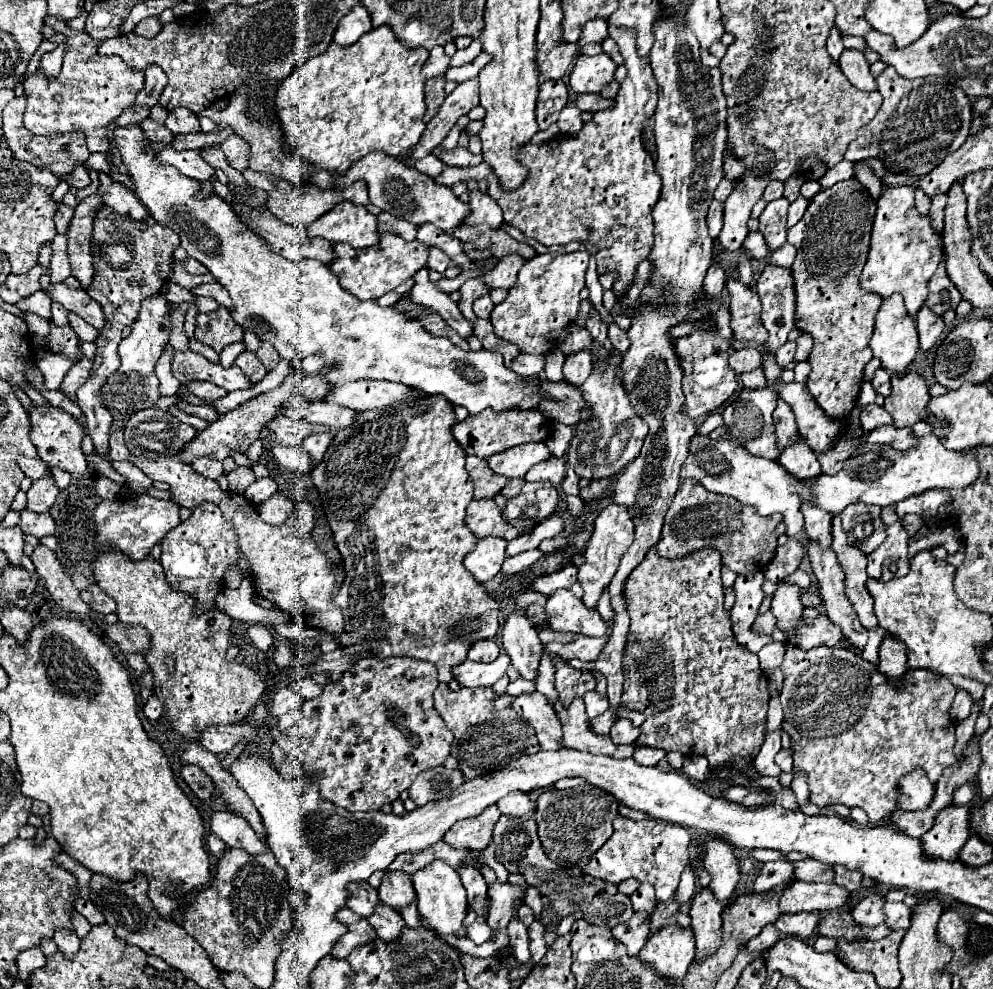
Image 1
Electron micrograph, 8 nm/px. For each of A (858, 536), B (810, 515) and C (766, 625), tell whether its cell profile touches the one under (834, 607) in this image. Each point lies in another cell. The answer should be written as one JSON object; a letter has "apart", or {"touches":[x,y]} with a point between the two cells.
{"A":"apart","B":{"touches":[819,547]},"C":"apart"}

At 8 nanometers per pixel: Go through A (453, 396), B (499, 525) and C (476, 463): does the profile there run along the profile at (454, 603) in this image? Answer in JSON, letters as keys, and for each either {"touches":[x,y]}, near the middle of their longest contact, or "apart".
{"A":{"touches":[444,398]},"B":{"touches":[465,523]},"C":{"touches":[469,477]}}

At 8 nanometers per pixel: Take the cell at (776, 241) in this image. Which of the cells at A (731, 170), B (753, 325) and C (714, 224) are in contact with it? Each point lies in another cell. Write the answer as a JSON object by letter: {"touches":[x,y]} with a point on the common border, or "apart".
{"A":"apart","B":"apart","C":"apart"}

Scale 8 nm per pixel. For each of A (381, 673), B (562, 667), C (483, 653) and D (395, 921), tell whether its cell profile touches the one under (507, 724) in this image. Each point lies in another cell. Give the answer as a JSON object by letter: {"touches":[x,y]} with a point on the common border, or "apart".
{"A":{"touches":[442,719]},"B":"apart","C":"apart","D":"apart"}

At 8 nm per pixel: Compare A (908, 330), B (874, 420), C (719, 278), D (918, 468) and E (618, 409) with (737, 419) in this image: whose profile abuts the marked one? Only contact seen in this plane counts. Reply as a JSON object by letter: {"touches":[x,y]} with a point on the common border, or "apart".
{"A":"apart","B":"apart","C":"apart","D":{"touches":[747,451]},"E":"apart"}

